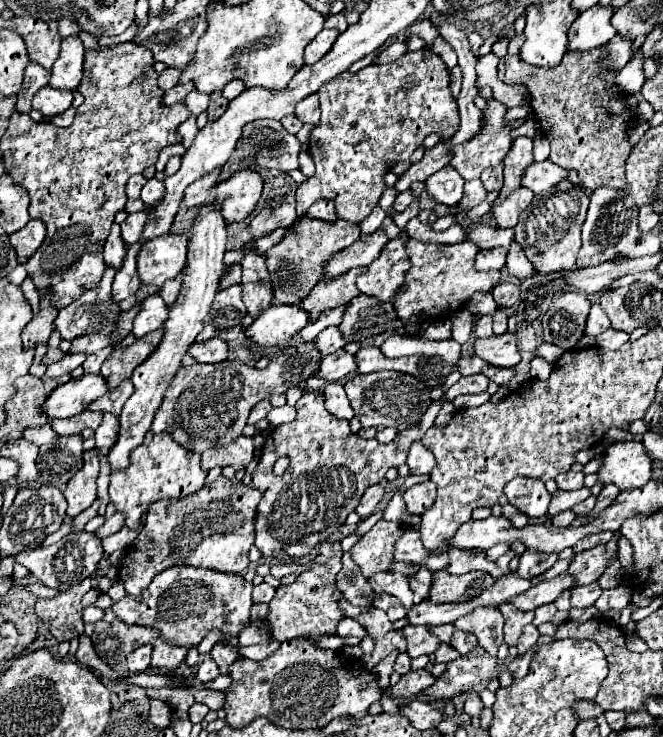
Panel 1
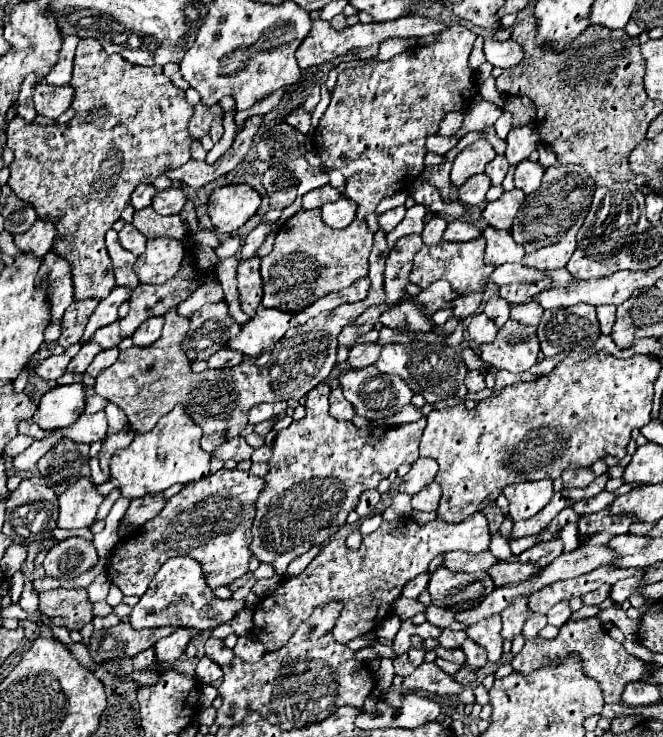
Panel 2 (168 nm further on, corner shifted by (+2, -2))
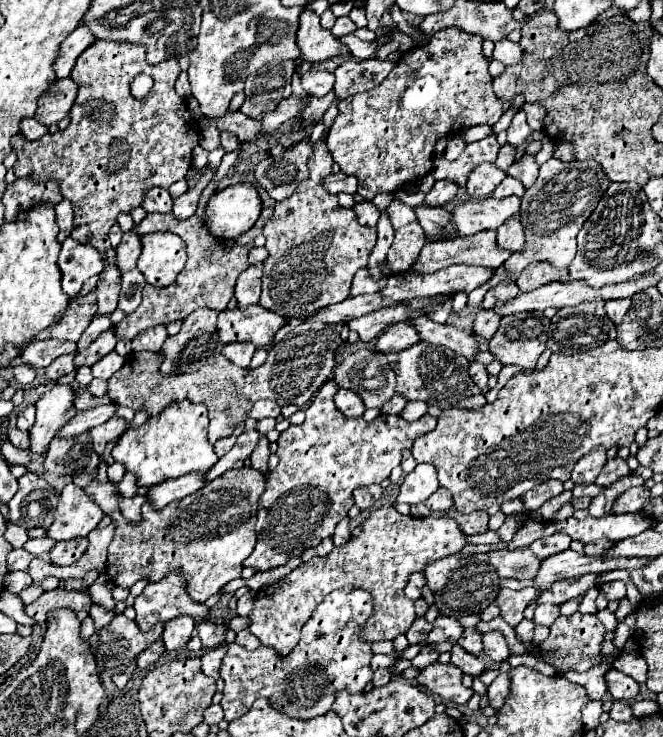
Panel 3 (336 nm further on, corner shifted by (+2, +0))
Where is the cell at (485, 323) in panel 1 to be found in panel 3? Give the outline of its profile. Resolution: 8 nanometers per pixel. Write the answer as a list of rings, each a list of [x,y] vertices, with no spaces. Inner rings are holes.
[[[479,310],[475,316],[475,326],[473,332],[485,340],[491,340],[495,330],[499,328],[499,316],[493,314],[493,310]]]

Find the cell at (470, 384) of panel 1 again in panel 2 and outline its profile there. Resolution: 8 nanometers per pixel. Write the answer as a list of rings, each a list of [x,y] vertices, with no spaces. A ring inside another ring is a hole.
[[[477,370],[467,372],[467,390],[469,392],[481,392],[485,388],[485,378]]]

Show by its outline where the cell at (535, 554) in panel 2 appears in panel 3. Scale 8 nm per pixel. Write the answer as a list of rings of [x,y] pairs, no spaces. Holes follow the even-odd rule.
[[[553,534],[547,538],[535,540],[531,544],[531,550],[535,552],[535,556],[539,556],[543,560],[543,558],[549,558],[551,554],[559,554],[559,552],[567,550],[569,544],[571,544],[571,538],[567,534]]]

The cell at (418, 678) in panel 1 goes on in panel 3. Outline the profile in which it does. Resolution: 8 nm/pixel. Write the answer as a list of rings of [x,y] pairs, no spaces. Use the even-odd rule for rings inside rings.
[[[435,662],[423,668],[415,680],[419,686],[429,690],[431,694],[441,696],[445,702],[467,704],[467,700],[473,696],[473,690],[465,688],[461,684],[461,678],[463,678],[463,672],[457,666]]]

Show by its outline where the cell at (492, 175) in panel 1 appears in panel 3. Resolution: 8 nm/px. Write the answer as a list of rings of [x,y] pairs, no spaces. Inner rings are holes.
[[[505,144],[505,146],[501,146],[501,150],[499,150],[499,158],[497,158],[497,168],[501,168],[503,172],[507,172],[507,168],[515,162],[515,152],[517,152],[517,148],[515,146],[511,146],[511,144]]]

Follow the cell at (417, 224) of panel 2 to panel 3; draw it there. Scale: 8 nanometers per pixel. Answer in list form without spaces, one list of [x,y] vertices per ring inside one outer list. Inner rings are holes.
[[[435,182],[433,190],[427,194],[425,198],[425,204],[429,206],[443,206],[447,204],[449,200],[453,200],[453,196],[459,192],[461,186],[455,186],[455,182]]]

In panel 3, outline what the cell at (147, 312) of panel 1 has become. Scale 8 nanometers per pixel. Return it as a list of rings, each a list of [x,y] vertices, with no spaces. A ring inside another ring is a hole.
[[[165,326],[149,328],[149,330],[145,330],[145,332],[141,332],[141,334],[137,334],[133,338],[133,352],[143,352],[143,350],[147,350],[147,352],[159,352],[161,346],[163,346],[163,342],[167,340],[167,336],[169,334],[167,334]]]

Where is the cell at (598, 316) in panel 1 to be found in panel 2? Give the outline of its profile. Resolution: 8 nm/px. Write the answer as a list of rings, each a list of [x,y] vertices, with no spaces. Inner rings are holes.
[[[599,306],[597,308],[597,320],[599,320],[601,334],[609,334],[611,326],[615,322],[615,308],[613,306]]]

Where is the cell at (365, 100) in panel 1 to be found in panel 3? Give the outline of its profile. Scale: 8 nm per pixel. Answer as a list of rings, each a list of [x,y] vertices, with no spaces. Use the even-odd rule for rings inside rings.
[[[447,28],[431,36],[431,42],[423,48],[415,48],[405,54],[391,74],[375,88],[349,96],[337,104],[339,116],[327,134],[327,148],[333,162],[341,166],[341,172],[359,178],[357,194],[371,200],[379,192],[395,192],[405,184],[419,184],[433,166],[433,150],[439,138],[461,134],[477,124],[495,124],[509,108],[511,100],[499,100],[493,92],[493,78],[489,76],[489,62],[481,52],[483,38],[467,34],[457,28]]]

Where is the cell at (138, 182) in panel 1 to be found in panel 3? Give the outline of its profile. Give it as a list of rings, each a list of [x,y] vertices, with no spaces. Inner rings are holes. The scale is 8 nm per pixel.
[[[151,188],[143,200],[143,208],[147,212],[171,212],[171,194],[169,190],[161,190],[161,188]]]

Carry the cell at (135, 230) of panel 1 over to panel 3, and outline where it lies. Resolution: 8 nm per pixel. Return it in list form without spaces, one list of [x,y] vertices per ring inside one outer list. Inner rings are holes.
[[[125,232],[121,244],[115,250],[117,250],[117,260],[115,262],[117,262],[117,268],[121,272],[127,272],[127,270],[135,268],[135,264],[139,260],[139,254],[141,254],[141,236]]]

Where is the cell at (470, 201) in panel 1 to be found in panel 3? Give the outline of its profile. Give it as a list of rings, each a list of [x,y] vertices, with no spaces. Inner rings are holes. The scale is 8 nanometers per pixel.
[[[481,164],[477,166],[469,178],[467,178],[467,194],[471,198],[487,198],[503,180],[505,180],[505,172],[501,172],[495,164]]]

